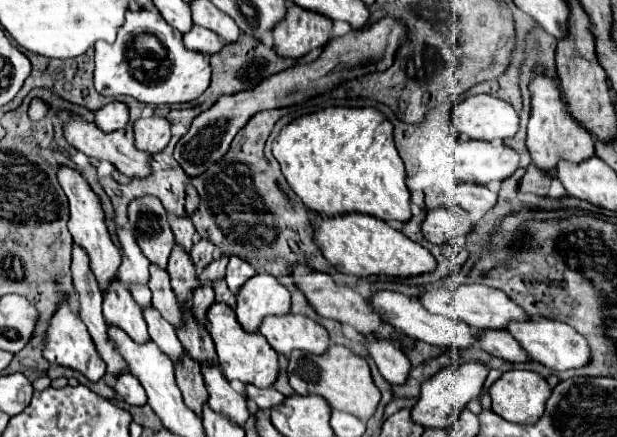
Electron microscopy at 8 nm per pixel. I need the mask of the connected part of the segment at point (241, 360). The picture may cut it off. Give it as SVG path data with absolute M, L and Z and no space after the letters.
M213 303L213 307L207 309L207 331L215 341L217 361L221 365L221 371L229 381L237 379L243 383L251 383L257 387L271 387L277 379L279 361L277 353L269 347L267 339L261 333L247 333L235 319L235 311L225 303Z

